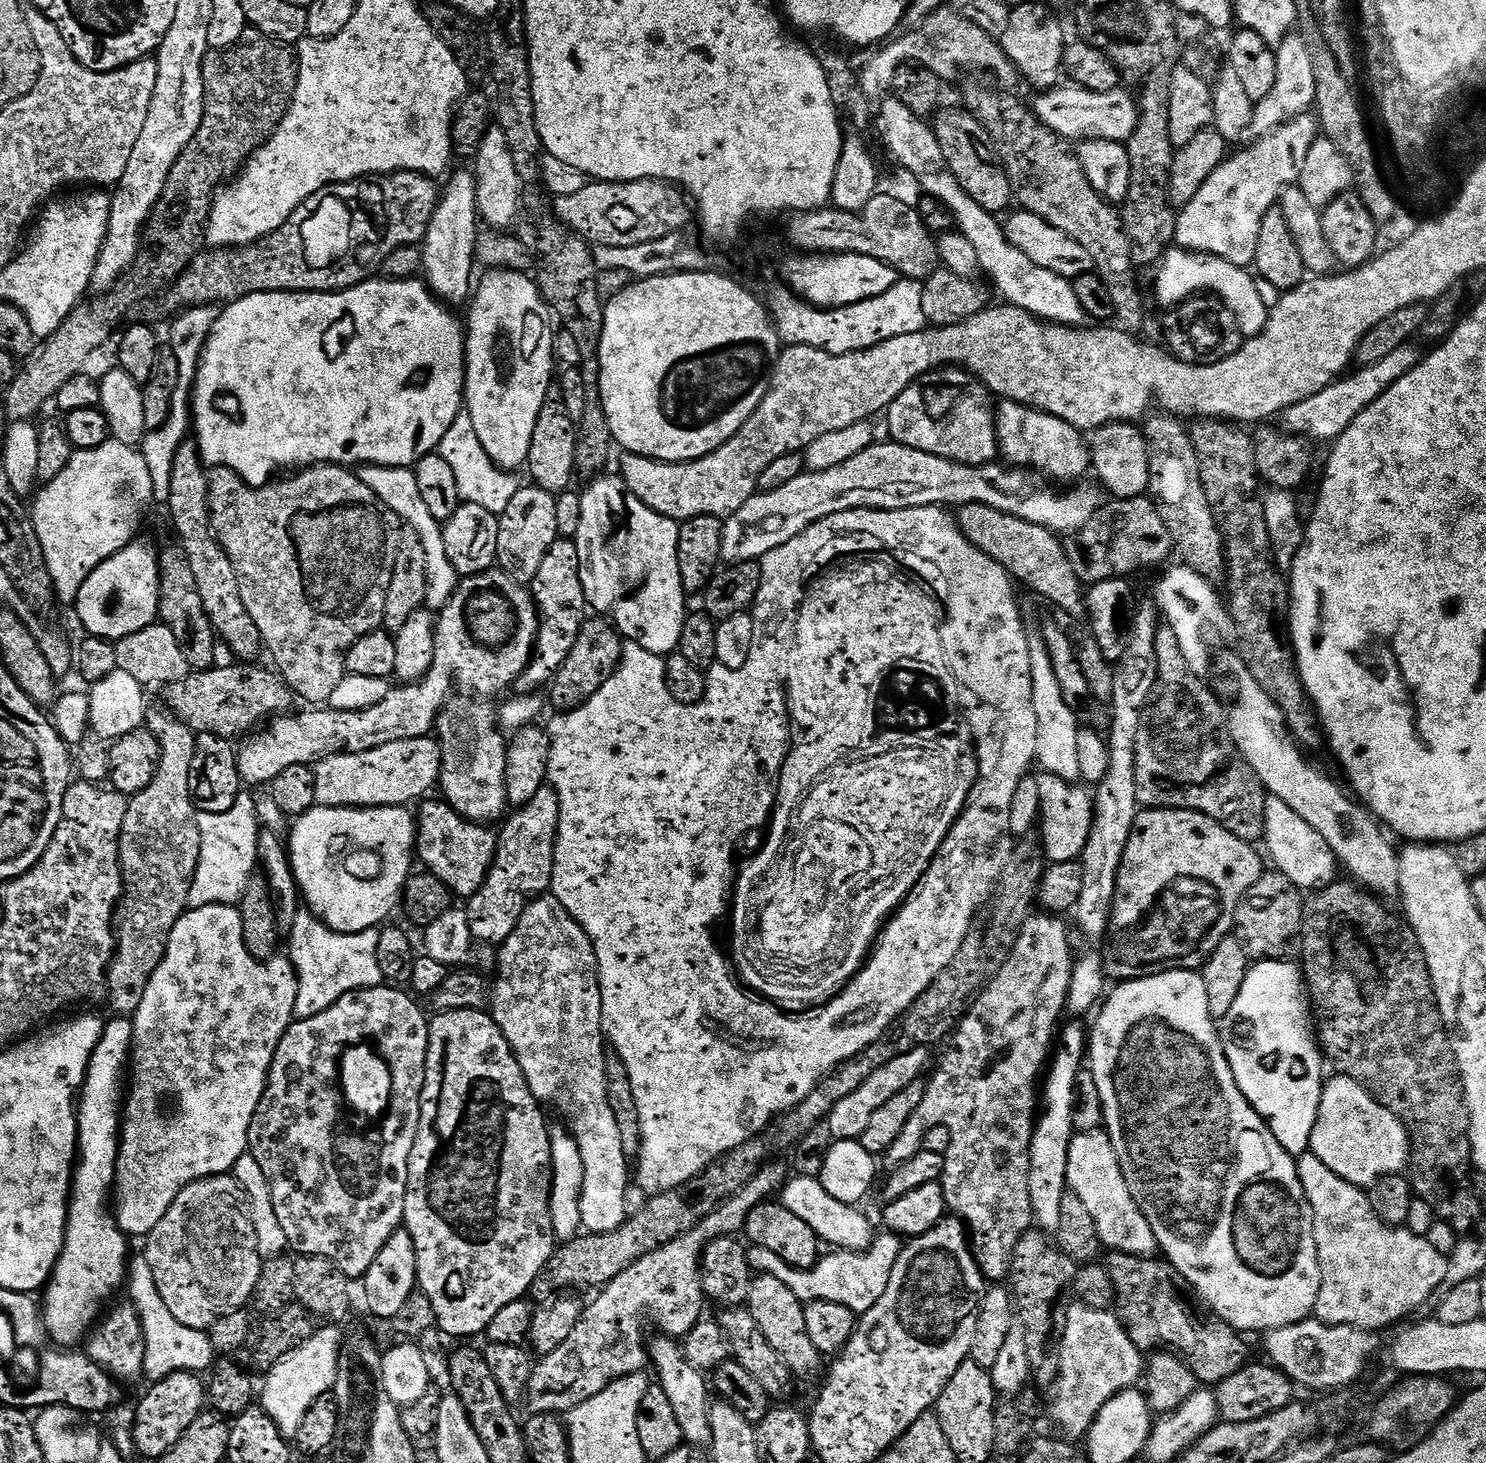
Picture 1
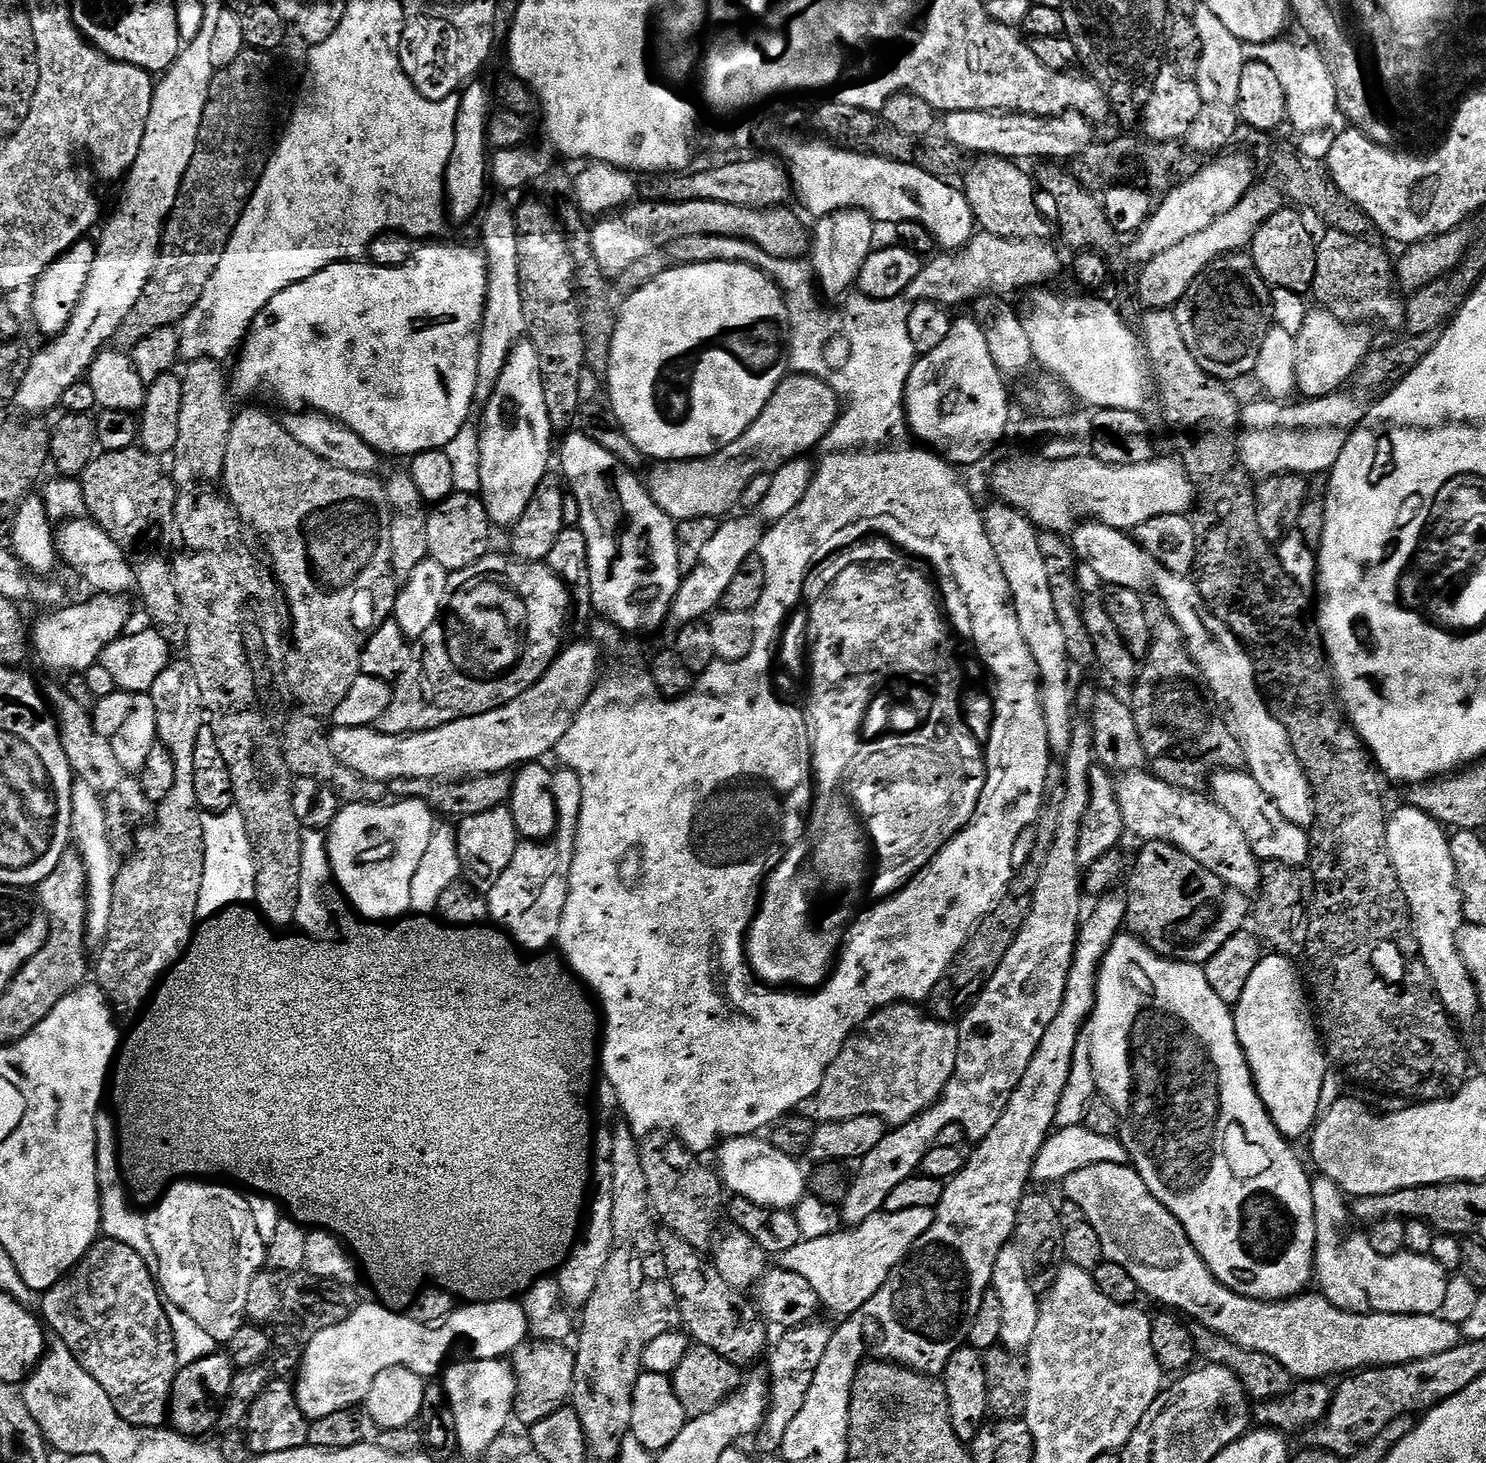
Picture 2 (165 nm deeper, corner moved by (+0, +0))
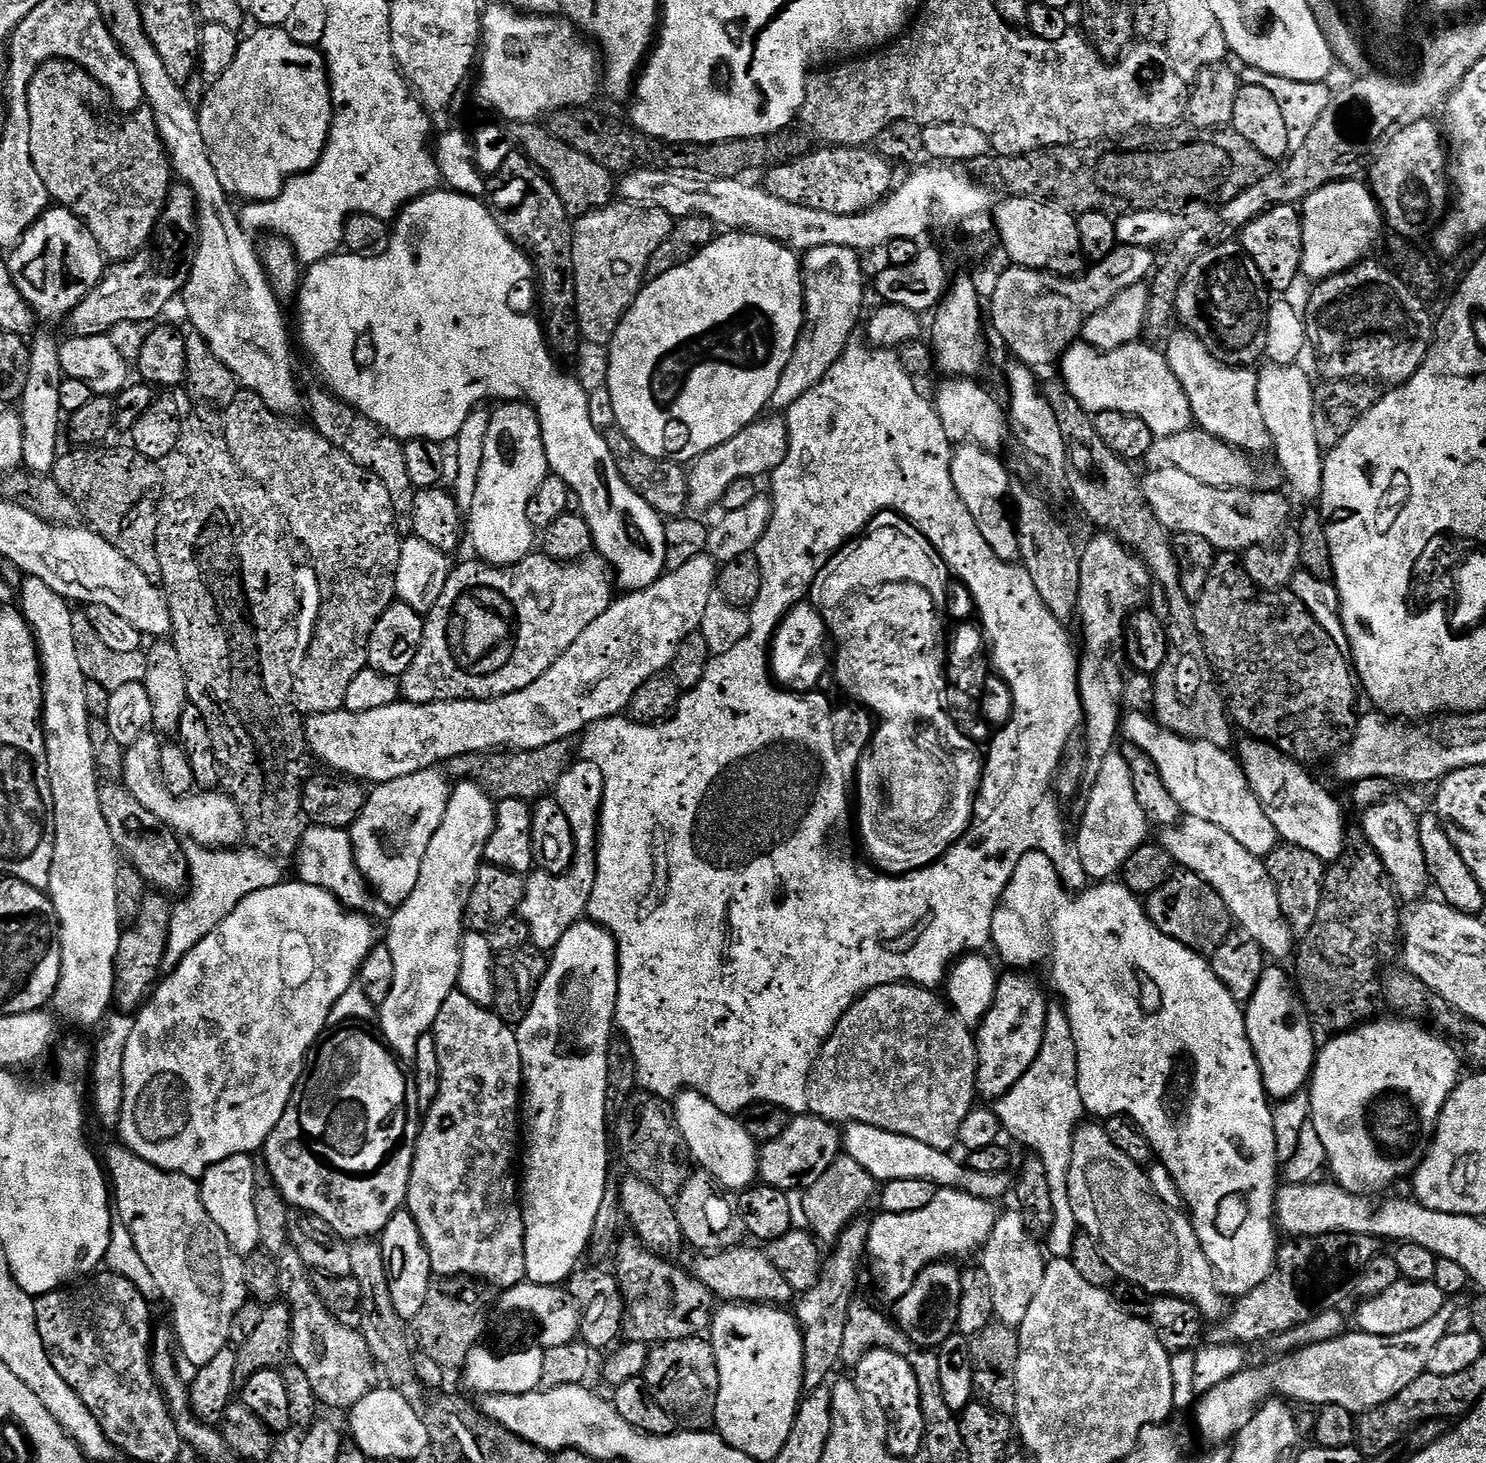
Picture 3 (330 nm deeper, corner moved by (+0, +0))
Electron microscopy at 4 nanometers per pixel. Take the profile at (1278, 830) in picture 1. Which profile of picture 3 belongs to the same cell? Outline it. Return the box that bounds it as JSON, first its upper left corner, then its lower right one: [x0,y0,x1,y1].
[1122,710,1278,858]

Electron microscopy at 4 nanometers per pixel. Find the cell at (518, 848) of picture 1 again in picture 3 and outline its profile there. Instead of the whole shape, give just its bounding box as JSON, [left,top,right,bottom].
[519,759,604,949]

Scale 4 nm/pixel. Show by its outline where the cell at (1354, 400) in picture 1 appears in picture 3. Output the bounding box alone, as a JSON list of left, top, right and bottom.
[1146,430,1256,489]

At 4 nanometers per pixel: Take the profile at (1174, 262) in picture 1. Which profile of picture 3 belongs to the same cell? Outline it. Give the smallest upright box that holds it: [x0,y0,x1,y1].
[1258,363,1325,501]

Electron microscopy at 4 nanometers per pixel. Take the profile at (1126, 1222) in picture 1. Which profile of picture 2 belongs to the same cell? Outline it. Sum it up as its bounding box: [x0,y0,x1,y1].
[1062,1164,1462,1381]

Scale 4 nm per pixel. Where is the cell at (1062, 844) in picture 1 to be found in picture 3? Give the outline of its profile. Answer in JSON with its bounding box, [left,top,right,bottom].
[1074,750,1150,882]

